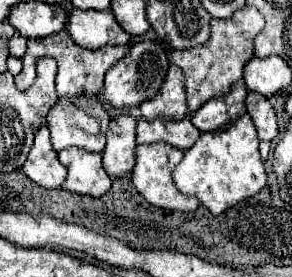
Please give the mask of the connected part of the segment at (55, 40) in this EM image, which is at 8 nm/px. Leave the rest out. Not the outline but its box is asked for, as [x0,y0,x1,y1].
[16,31,128,97]

